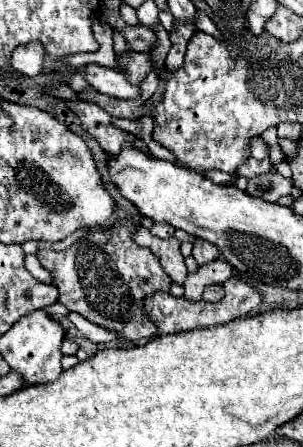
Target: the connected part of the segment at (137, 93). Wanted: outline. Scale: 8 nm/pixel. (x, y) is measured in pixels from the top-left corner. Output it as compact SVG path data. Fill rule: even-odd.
M89 64L85 66L85 80L101 94L109 94L121 100L135 100L141 98L141 86L133 84L125 78L123 72L119 70L111 70L105 66L97 66L97 64Z

